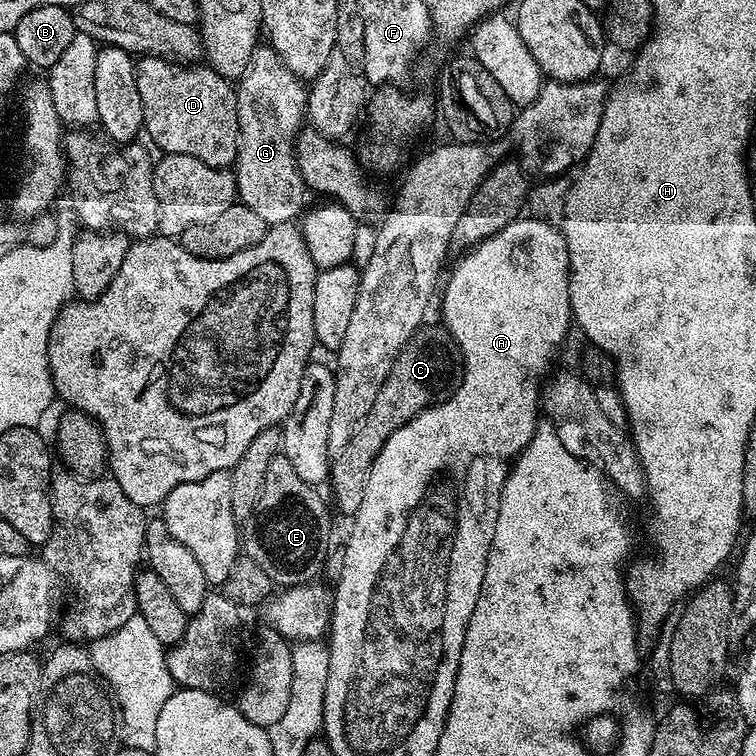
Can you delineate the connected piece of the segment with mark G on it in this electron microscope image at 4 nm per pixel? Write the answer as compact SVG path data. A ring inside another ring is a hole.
M260 46L252 55L248 71L240 77L235 89L240 145L236 155L234 175L239 203L250 206L250 210L255 210L270 226L291 224L297 219L295 216L303 210L304 195L306 195L304 180L300 177L299 166L296 165L294 141L306 120L308 88L305 81L295 76L286 66L286 62L278 58L278 54L272 47Z

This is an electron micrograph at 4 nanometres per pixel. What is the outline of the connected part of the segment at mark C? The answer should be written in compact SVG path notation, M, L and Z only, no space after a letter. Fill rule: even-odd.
M421 326L412 335L402 354L398 354L386 382L382 382L382 390L378 390L378 394L372 397L370 414L362 418L350 442L342 446L342 454L331 457L332 496L336 499L337 510L345 518L355 516L358 506L362 506L362 494L366 494L366 478L370 474L370 466L374 458L378 458L382 446L386 446L386 438L414 419L423 408L431 408L449 391L448 379L452 376L452 356L448 353L450 340L439 327L428 327Z

